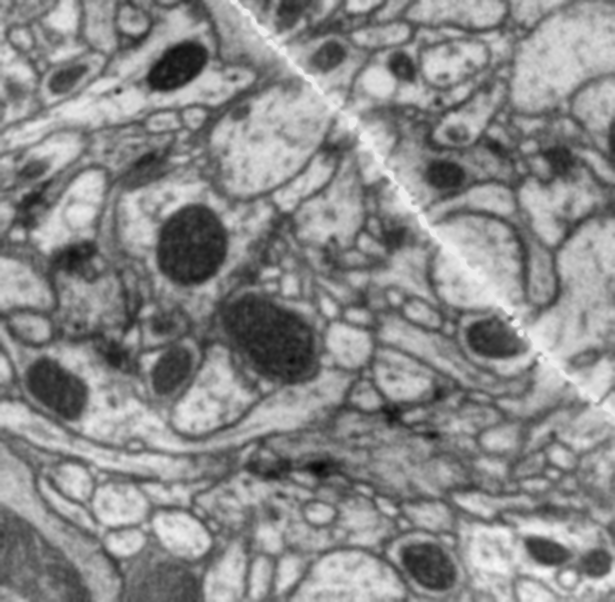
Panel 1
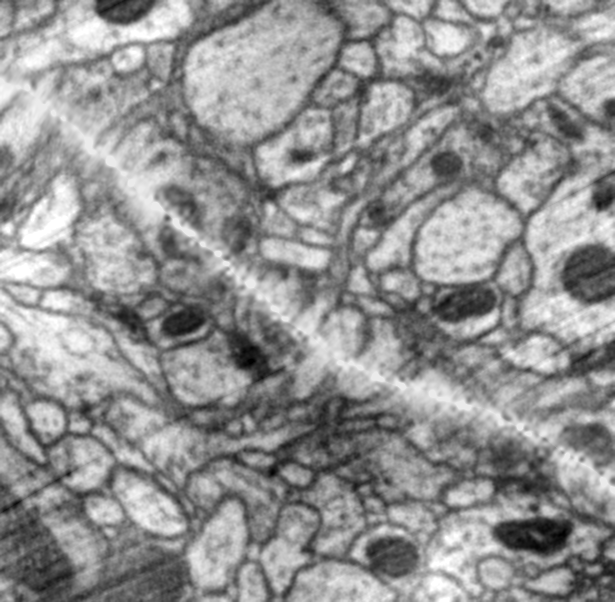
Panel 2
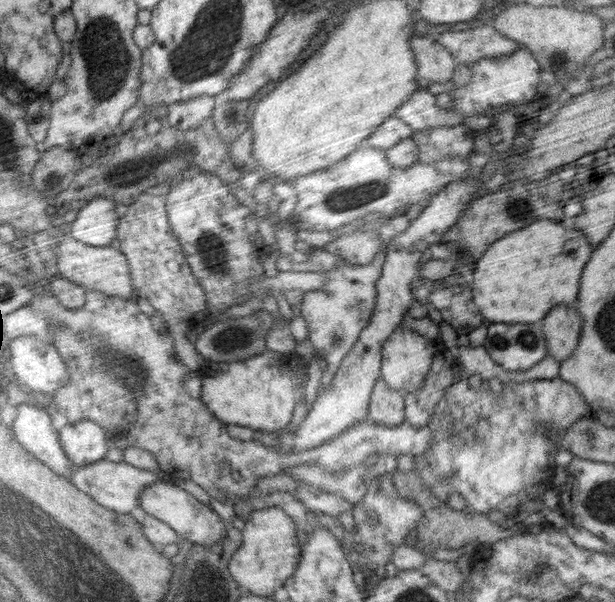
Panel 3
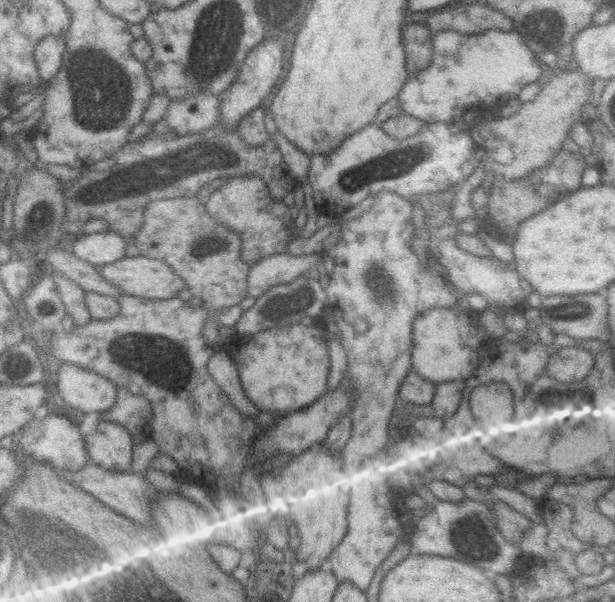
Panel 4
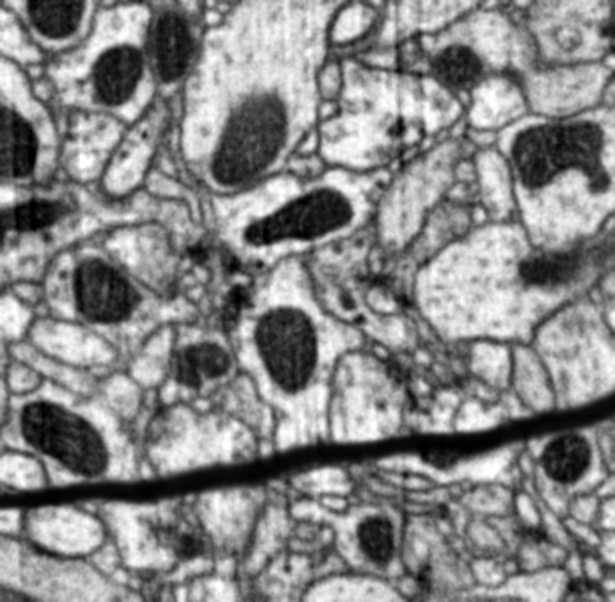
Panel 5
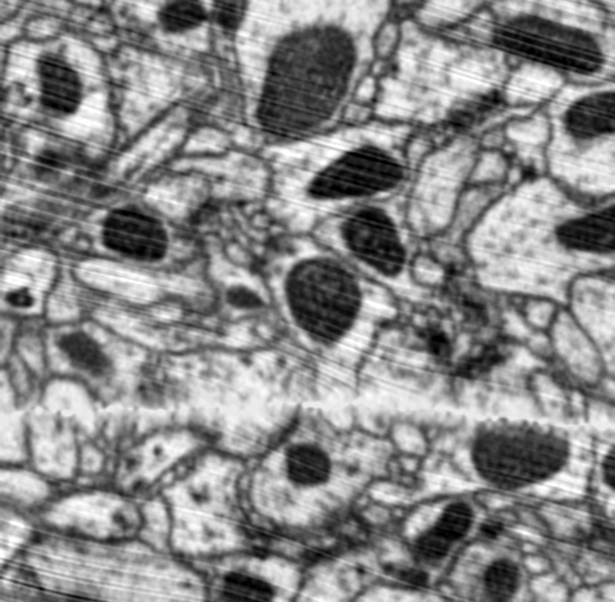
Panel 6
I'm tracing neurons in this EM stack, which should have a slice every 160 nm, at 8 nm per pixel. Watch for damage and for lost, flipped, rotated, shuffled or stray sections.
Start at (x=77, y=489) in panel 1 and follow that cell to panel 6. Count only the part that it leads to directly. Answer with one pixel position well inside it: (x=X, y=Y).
(x=53, y=447)

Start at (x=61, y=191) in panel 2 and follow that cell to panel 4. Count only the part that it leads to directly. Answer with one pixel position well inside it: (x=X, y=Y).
(x=106, y=246)

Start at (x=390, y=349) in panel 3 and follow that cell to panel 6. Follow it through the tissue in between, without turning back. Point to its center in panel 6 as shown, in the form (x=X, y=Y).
(x=400, y=385)

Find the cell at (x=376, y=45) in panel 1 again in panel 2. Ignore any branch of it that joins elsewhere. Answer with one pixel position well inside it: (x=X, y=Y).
(x=417, y=2)

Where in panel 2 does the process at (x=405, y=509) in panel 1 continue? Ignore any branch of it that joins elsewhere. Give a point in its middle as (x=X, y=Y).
(x=414, y=516)

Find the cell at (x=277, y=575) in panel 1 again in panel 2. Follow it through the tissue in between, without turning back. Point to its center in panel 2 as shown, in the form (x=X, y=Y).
(x=285, y=552)

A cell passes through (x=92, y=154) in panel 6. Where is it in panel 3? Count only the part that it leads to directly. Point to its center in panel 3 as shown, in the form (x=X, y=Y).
(x=104, y=81)

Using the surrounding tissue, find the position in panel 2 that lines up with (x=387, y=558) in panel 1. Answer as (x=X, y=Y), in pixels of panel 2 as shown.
(x=359, y=562)

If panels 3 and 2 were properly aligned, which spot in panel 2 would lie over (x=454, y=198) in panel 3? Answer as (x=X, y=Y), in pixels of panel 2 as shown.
(x=398, y=159)

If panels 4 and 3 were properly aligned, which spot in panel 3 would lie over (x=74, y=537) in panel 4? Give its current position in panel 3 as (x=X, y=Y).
(x=49, y=528)

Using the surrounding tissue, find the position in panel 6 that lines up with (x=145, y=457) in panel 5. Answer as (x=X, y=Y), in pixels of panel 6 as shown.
(x=173, y=380)

